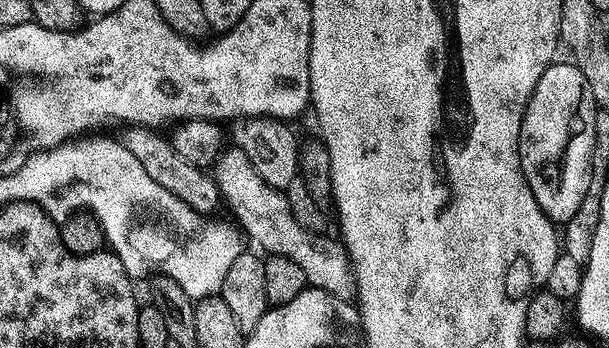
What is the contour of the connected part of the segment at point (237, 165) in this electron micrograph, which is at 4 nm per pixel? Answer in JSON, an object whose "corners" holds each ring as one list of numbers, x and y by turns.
{"corners":[[233,147,225,151,224,155,214,166,214,179,216,185,220,188,220,194,225,200,226,206,228,204,229,208,236,214,236,218,245,234,257,244,255,247,261,253,268,256,290,258,290,262,295,262,302,269,302,274,306,274,311,287,318,290,326,290,326,294,334,294,340,300,351,301,353,299,354,268,350,263,347,248,344,247,339,239,331,240,328,234,311,232,309,228,302,227,298,222,298,218,294,218,294,214,290,210,287,195,277,188,271,188,266,182,262,182,258,170,254,170,250,158,246,158,246,154,241,148]]}

